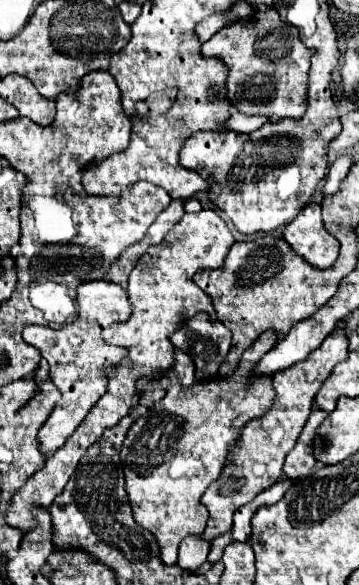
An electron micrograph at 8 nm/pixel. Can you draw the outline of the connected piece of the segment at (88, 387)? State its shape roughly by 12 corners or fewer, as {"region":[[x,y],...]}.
{"region":[[105,279],[77,287],[77,319],[27,325],[61,389],[37,433],[57,451],[105,393],[127,351],[101,331],[129,319],[127,293]]}

